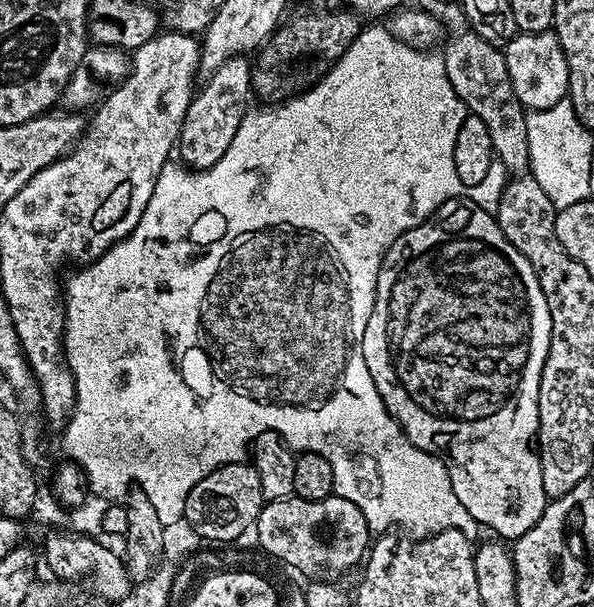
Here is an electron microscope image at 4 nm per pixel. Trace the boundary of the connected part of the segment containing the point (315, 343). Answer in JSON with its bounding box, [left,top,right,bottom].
[61,25,476,540]

